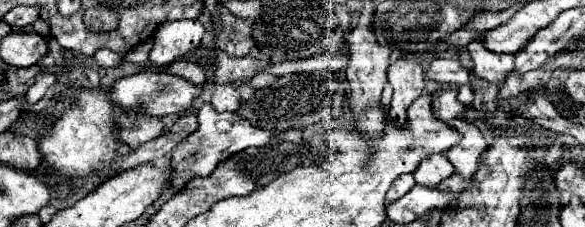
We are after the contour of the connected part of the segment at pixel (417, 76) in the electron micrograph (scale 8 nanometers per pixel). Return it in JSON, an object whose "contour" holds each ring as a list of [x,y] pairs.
{"contour":[[[397,60],[397,62],[391,62],[387,76],[393,86],[393,100],[391,100],[389,118],[393,122],[403,124],[407,118],[405,116],[407,106],[425,92],[423,66],[415,60]]]}

